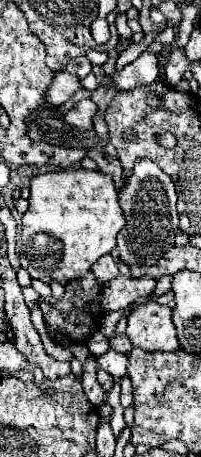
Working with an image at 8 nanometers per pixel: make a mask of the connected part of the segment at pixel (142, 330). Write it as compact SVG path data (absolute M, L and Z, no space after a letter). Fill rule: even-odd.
M159 303L139 305L127 317L127 337L145 351L175 351L179 347L171 309Z

